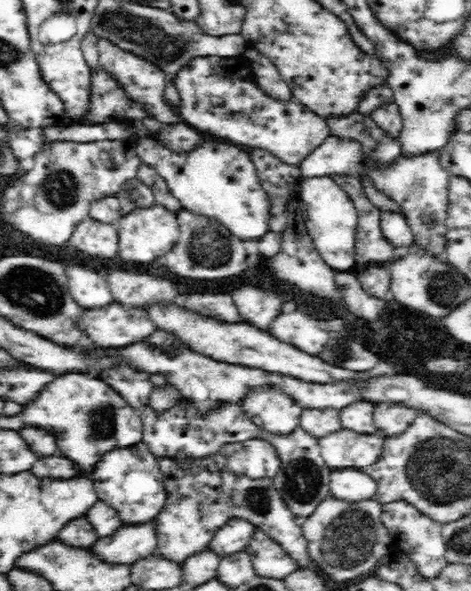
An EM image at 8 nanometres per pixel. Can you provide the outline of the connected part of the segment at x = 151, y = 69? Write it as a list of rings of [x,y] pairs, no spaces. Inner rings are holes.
[[[98,38],[97,48],[99,49],[98,67],[104,68],[106,73],[111,73],[111,75],[117,77],[119,83],[125,87],[130,101],[140,104],[150,116],[162,123],[183,122],[179,113],[174,111],[170,107],[169,101],[165,99],[164,93],[168,80],[162,66],[160,67],[143,57],[134,55],[106,39]]]

